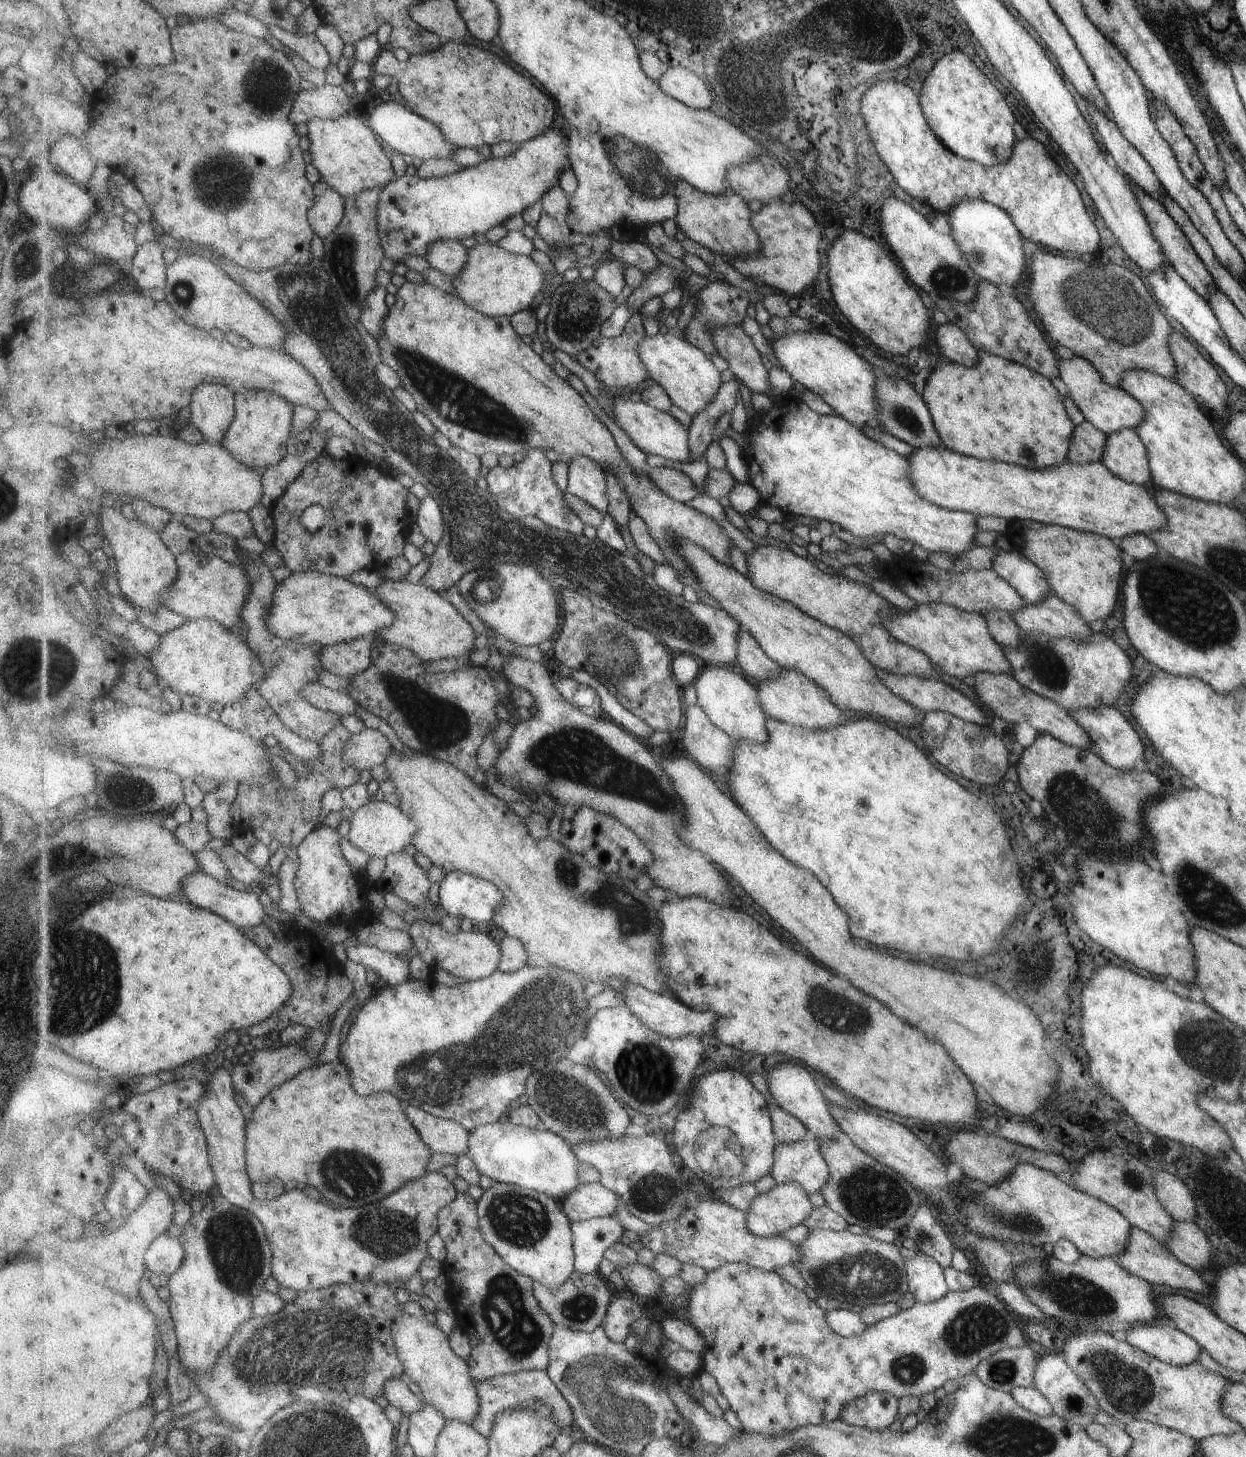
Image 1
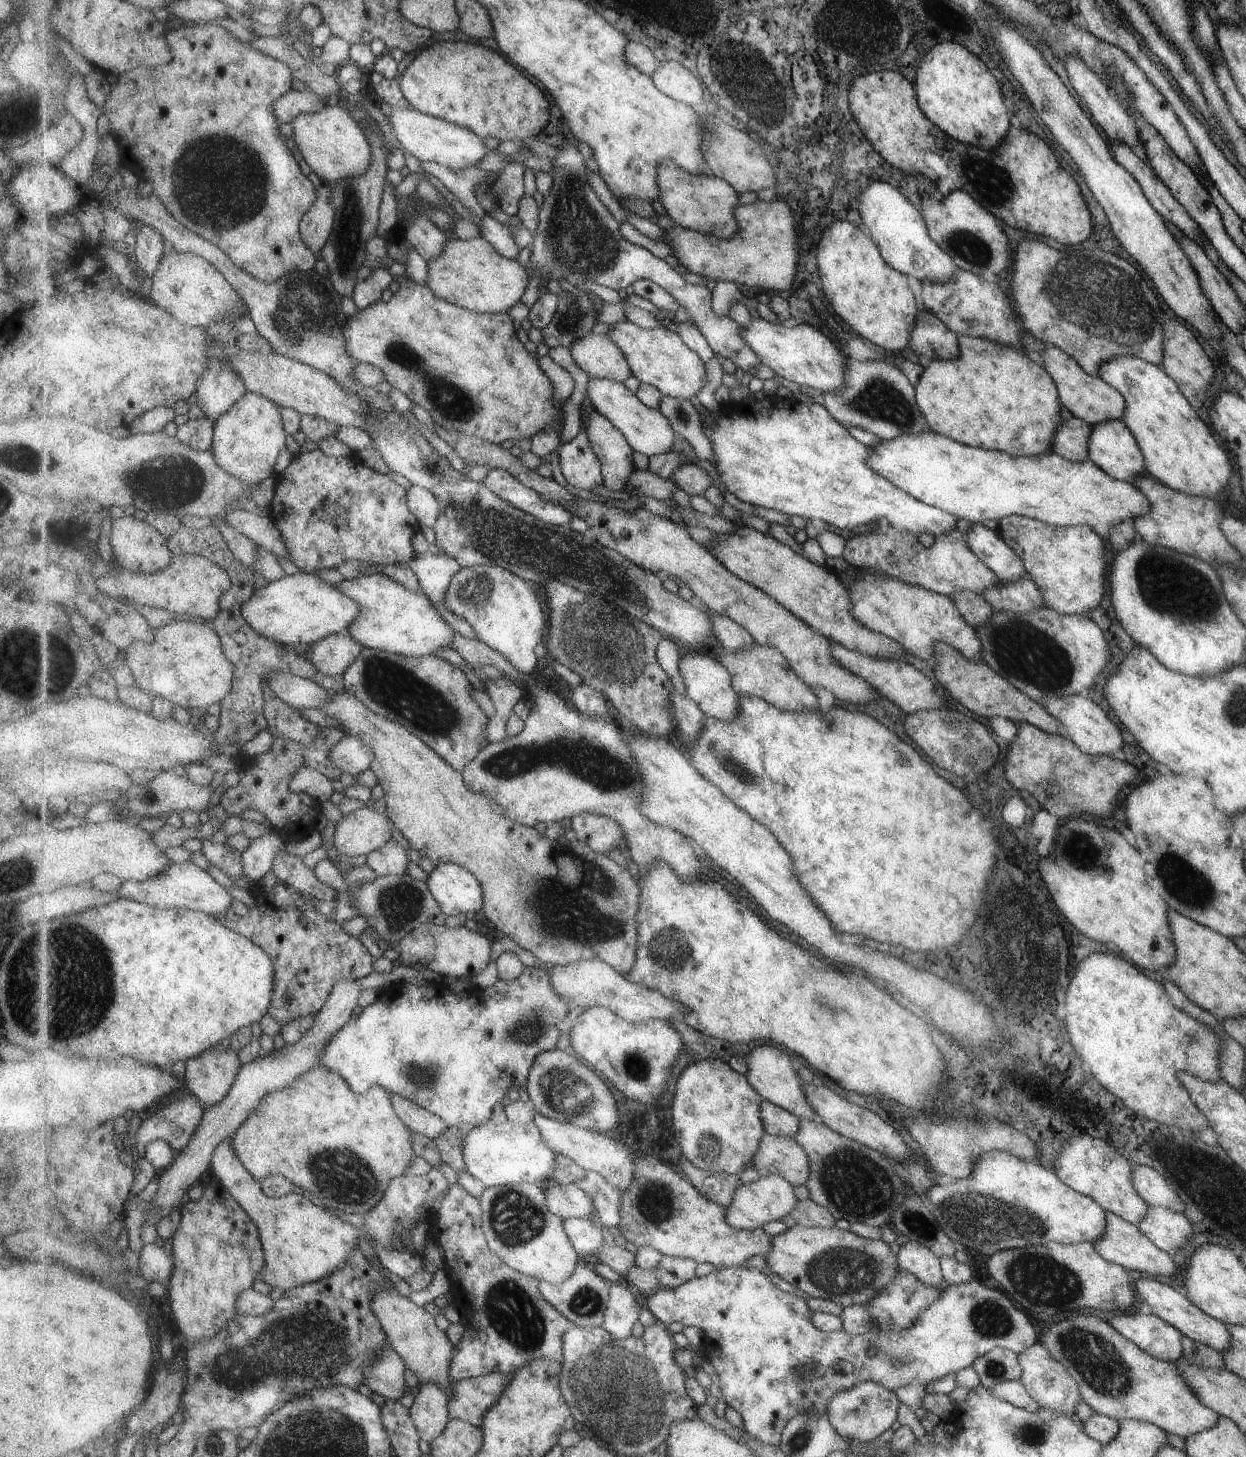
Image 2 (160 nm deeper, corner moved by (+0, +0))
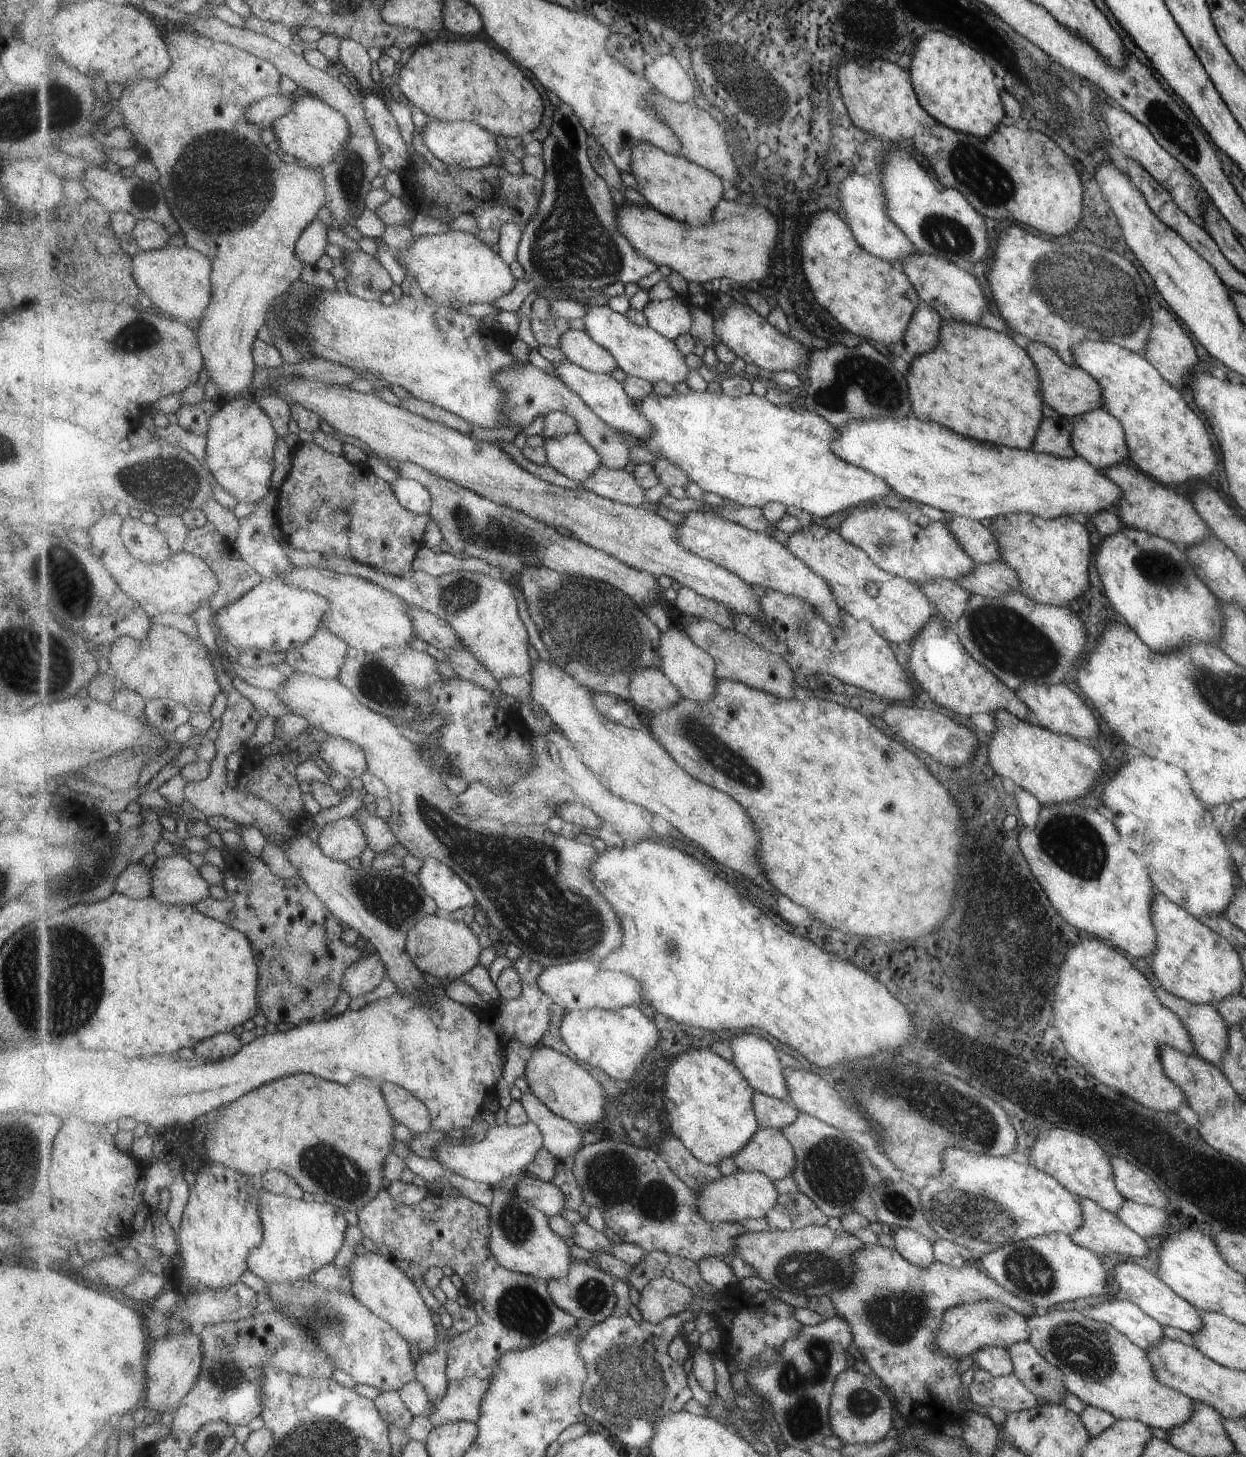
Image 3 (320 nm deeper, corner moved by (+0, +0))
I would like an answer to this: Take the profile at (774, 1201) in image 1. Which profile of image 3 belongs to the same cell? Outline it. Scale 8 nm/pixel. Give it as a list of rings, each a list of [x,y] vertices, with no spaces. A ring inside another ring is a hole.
[[[741,1169],[732,1175],[723,1175],[719,1180],[705,1183],[700,1193],[696,1194],[700,1215],[714,1223],[739,1223],[745,1218],[765,1218],[780,1197],[770,1176],[761,1171],[749,1172]]]

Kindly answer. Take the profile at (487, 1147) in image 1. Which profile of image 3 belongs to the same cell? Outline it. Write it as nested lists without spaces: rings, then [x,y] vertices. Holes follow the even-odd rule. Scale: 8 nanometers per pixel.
[[[529,1121],[527,1124],[511,1126],[494,1125],[486,1129],[484,1135],[476,1141],[469,1141],[462,1145],[442,1142],[434,1148],[434,1158],[446,1169],[465,1177],[466,1179],[497,1186],[509,1175],[523,1175],[527,1173],[526,1166],[536,1160],[539,1149],[544,1146],[544,1134],[538,1124]]]

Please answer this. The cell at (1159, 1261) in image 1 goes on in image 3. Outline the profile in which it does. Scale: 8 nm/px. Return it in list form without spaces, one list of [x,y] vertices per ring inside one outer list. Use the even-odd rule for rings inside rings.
[[[1080,1199],[1078,1203],[1082,1207],[1082,1223],[1068,1234],[1073,1244],[1088,1248],[1091,1252],[1100,1255],[1119,1254],[1123,1259],[1141,1258],[1148,1254],[1144,1240],[1127,1228],[1114,1214],[1089,1199]]]

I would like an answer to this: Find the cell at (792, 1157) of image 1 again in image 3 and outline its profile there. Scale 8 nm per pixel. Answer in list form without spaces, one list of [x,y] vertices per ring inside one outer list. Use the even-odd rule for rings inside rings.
[[[773,1127],[760,1128],[733,1158],[739,1169],[764,1172],[771,1180],[792,1176],[797,1164],[791,1141]]]

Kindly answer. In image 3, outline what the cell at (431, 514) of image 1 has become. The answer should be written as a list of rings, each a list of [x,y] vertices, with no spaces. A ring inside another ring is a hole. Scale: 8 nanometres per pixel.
[[[398,476],[391,482],[398,499],[410,510],[419,514],[429,513],[434,498],[429,489],[418,480]]]

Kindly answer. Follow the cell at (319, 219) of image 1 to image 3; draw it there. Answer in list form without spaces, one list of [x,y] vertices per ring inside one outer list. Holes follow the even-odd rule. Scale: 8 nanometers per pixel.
[[[315,219],[309,227],[303,231],[301,238],[296,244],[296,255],[306,264],[310,264],[315,267],[315,264],[319,262],[319,258],[325,254],[327,250],[327,228],[325,224],[321,224],[319,220]]]

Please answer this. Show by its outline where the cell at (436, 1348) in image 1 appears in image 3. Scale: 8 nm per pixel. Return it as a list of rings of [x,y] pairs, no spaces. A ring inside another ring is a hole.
[[[366,1251],[351,1258],[350,1273],[353,1279],[353,1294],[366,1304],[377,1316],[390,1322],[410,1343],[416,1343],[421,1353],[434,1349],[440,1339],[437,1327],[437,1310],[428,1307],[423,1292],[388,1256],[381,1252]]]

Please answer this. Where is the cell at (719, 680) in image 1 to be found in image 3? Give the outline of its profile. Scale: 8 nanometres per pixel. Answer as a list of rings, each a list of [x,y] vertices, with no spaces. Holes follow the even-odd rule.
[[[670,624],[668,629],[662,633],[658,649],[661,655],[660,668],[679,689],[683,697],[704,701],[715,694],[718,679],[716,678],[717,665],[714,656],[695,644],[695,641],[684,629]]]

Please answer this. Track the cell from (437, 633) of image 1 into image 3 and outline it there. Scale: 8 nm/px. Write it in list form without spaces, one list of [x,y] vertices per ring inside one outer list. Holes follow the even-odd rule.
[[[294,566],[279,577],[288,585],[324,596],[330,602],[330,609],[325,613],[321,626],[331,629],[339,638],[346,640],[350,647],[374,653],[380,648],[407,647],[411,638],[416,636],[406,600],[368,580],[342,575],[330,569],[300,566]]]

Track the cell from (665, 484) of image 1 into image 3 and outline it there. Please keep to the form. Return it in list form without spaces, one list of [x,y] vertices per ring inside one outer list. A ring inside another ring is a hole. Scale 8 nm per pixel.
[[[601,465],[586,481],[579,483],[585,489],[625,505],[640,506],[645,501],[646,489],[638,483],[633,472]]]

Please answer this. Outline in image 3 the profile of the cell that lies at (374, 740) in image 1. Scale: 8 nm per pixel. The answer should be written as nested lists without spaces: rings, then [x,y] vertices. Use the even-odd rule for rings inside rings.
[[[328,736],[320,746],[319,756],[333,770],[348,779],[368,772],[366,752],[354,741]]]

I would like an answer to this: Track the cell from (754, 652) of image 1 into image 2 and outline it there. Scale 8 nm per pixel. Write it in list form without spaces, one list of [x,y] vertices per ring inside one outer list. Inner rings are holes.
[[[707,607],[704,609],[710,612],[714,634],[726,649],[737,652],[750,649],[755,644],[754,636],[736,620],[730,616],[711,611]]]

